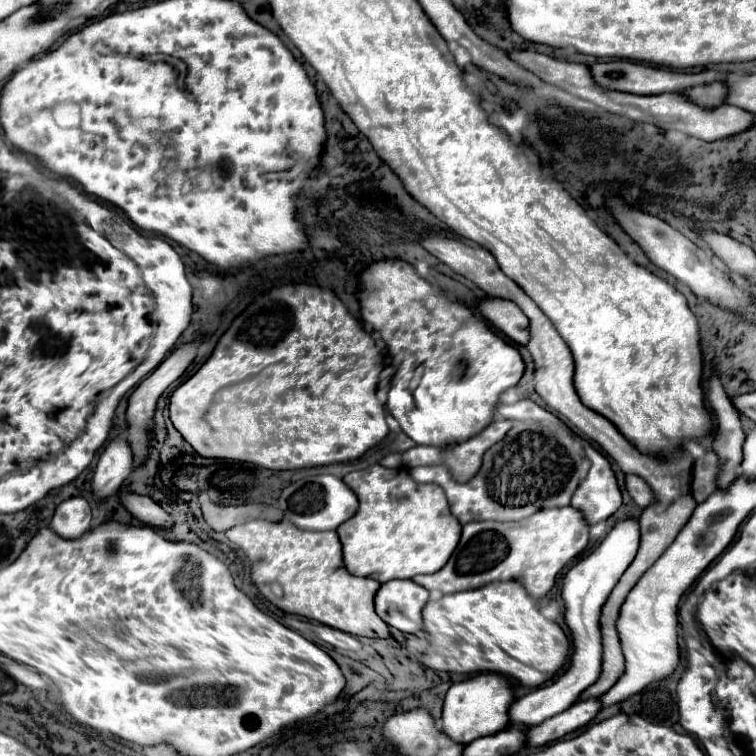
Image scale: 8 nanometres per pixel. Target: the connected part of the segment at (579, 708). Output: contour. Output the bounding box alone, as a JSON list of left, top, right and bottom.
[527,698,601,748]

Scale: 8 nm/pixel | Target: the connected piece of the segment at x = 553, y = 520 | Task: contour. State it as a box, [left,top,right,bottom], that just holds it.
[413,506,589,598]

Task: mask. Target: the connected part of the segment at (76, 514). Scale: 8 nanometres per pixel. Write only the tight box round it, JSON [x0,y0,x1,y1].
[51,496,92,538]

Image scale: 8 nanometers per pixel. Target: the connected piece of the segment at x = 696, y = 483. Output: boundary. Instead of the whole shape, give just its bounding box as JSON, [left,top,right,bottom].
[691,452,717,502]

